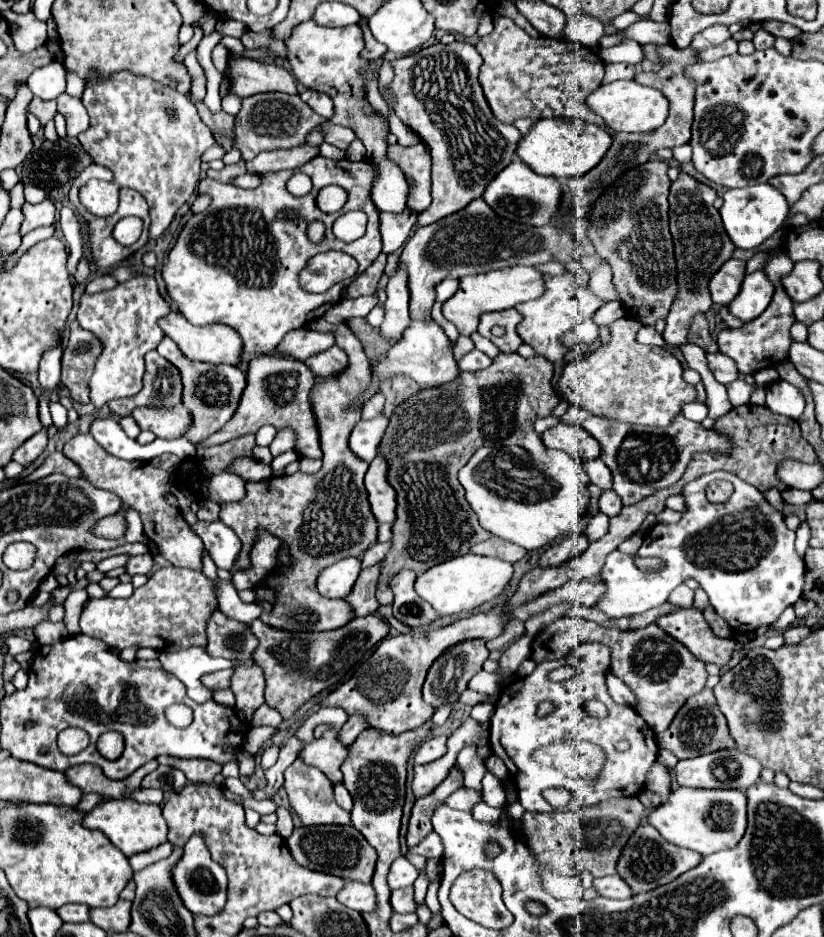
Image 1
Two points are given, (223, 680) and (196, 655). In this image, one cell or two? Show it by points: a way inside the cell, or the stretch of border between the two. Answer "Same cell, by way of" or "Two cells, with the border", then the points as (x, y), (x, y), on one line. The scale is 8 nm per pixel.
Two cells, with the border (212, 690), (209, 689), (207, 686), (204, 686), (204, 684), (202, 684), (202, 676), (220, 670), (228, 670), (230, 668), (233, 669)

